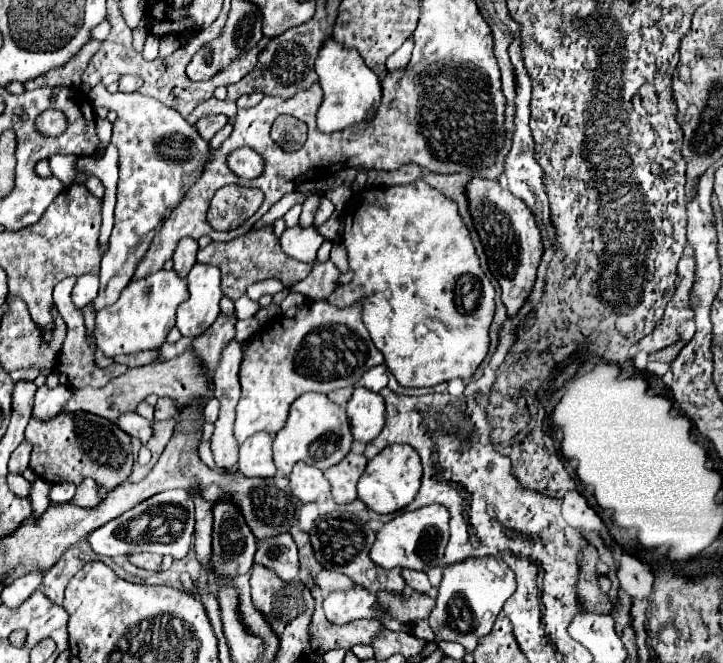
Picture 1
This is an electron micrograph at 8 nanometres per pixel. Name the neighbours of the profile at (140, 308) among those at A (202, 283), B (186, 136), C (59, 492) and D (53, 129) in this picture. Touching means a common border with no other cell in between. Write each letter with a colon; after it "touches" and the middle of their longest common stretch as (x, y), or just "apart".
A: touches (183, 301)
B: touches (116, 300)
C: apart
D: apart

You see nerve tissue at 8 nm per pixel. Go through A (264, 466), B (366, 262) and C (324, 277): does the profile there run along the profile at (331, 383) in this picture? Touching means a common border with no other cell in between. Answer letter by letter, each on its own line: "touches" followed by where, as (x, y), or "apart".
A: touches (255, 433)
B: touches (364, 324)
C: touches (319, 300)

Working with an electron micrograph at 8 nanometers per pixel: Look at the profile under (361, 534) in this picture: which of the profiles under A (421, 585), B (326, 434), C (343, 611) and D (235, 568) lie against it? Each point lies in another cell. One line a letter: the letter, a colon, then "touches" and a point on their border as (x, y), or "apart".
A: touches (403, 580)
B: apart
C: touches (366, 588)
D: apart

